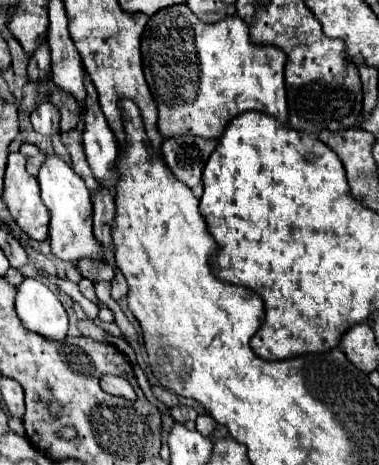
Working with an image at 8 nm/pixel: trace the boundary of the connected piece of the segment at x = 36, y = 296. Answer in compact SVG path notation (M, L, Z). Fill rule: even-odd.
M24 278L16 288L16 312L26 330L46 340L64 340L68 316L56 294L36 278Z

